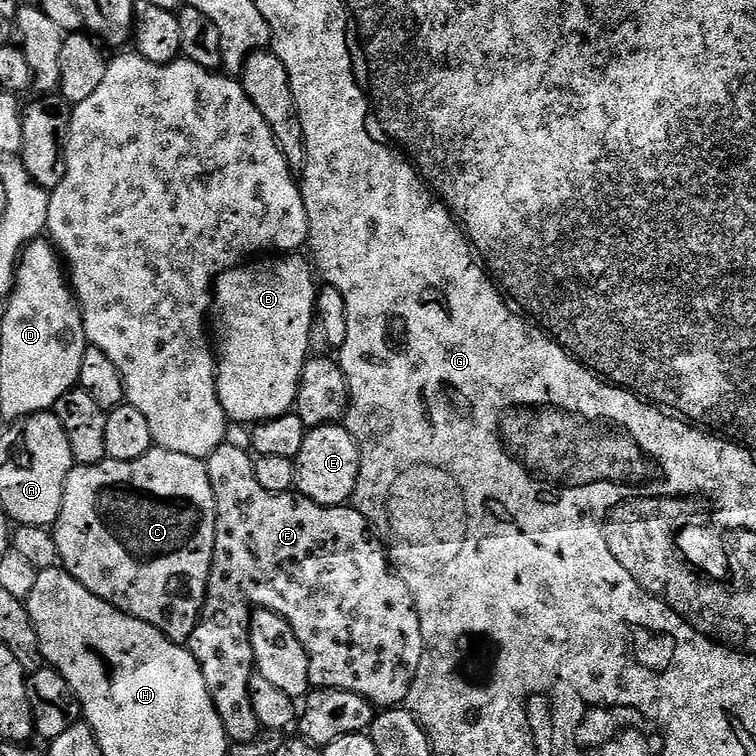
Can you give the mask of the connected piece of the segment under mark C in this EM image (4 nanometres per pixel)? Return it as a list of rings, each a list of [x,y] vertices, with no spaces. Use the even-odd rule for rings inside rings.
[[[153,446],[145,456],[134,462],[118,462],[106,458],[100,464],[74,466],[66,478],[66,486],[62,494],[62,510],[54,525],[54,535],[60,555],[60,564],[64,571],[78,582],[82,582],[82,586],[86,586],[86,590],[90,590],[90,594],[102,598],[118,611],[125,612],[128,616],[133,616],[154,626],[175,644],[187,645],[188,640],[194,634],[196,623],[200,621],[200,611],[204,609],[204,599],[208,593],[208,579],[214,558],[214,538],[216,537],[214,490],[210,486],[208,465],[204,460],[190,458],[190,454],[174,454],[165,448]]]

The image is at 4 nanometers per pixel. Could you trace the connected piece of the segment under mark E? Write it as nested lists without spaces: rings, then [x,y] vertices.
[[[343,423],[309,428],[302,450],[294,458],[296,466],[295,491],[327,508],[339,508],[351,501],[358,486],[360,447]]]

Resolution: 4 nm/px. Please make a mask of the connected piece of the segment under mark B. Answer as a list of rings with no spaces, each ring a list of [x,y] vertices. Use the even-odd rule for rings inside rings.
[[[276,254],[271,258],[256,258],[226,270],[216,279],[210,328],[215,339],[216,336],[220,339],[220,348],[218,344],[216,352],[216,385],[222,410],[229,421],[255,426],[263,420],[287,416],[293,411],[304,362],[310,356],[307,339],[310,338],[310,326],[316,314],[318,291],[313,265],[302,257],[300,254]]]

